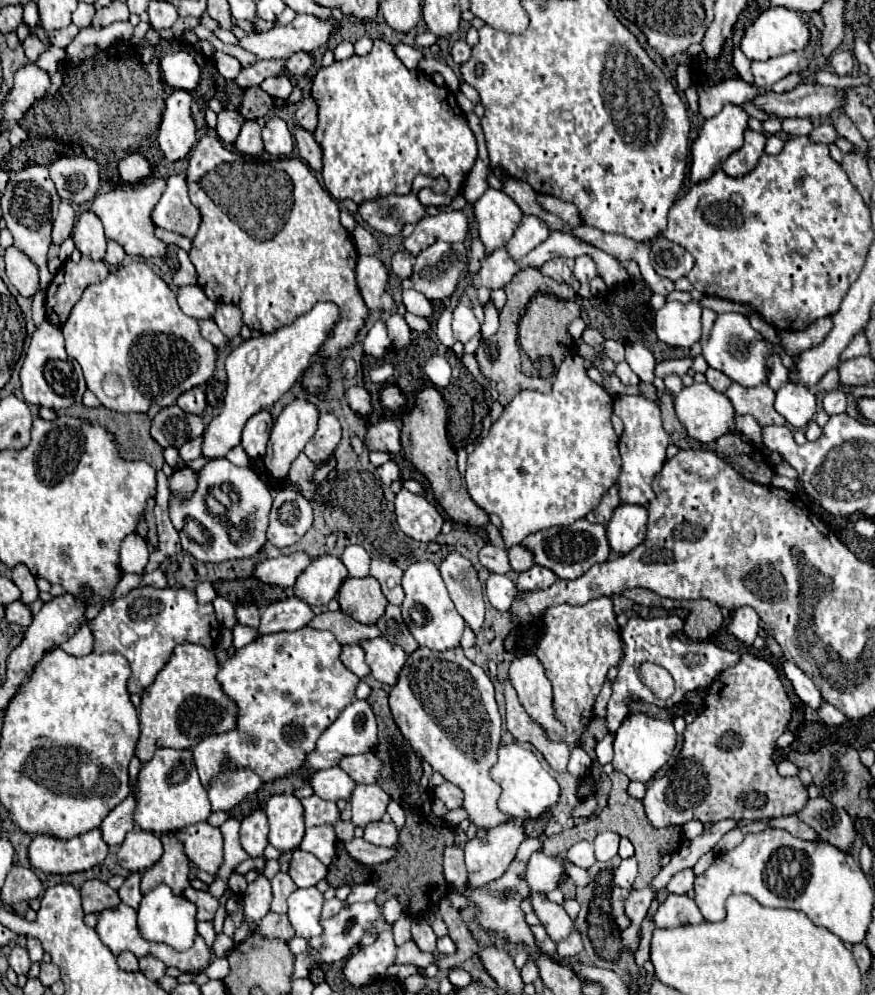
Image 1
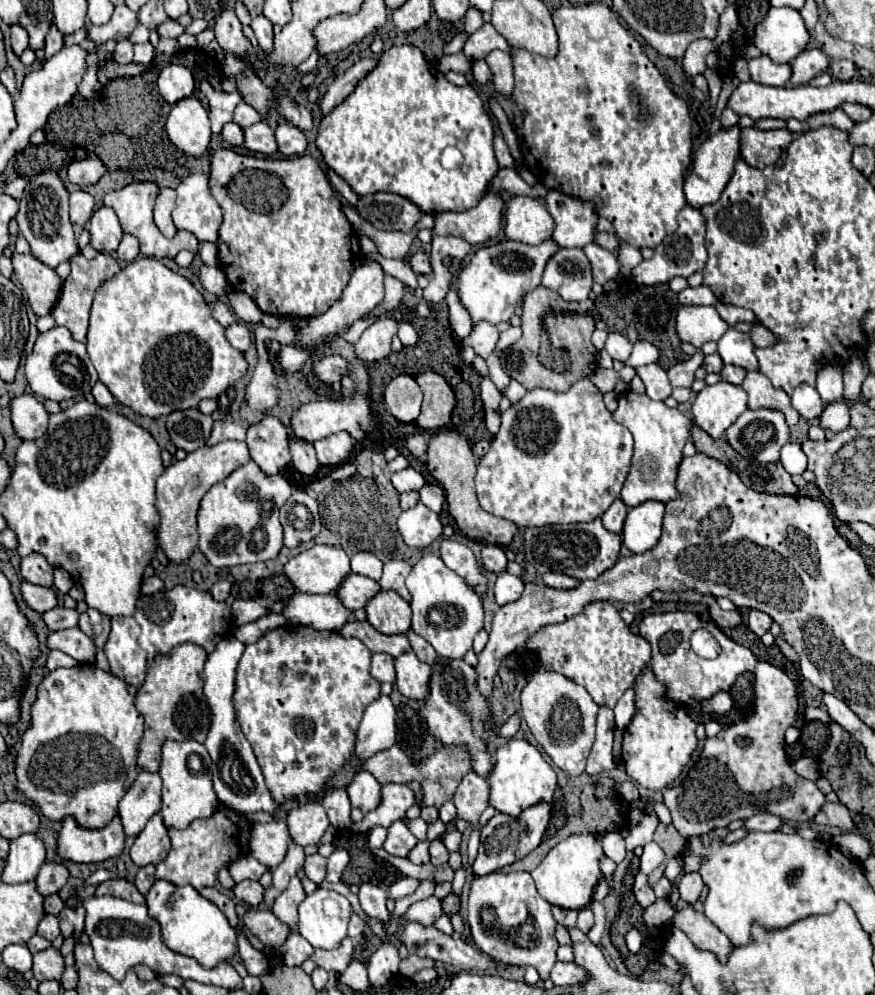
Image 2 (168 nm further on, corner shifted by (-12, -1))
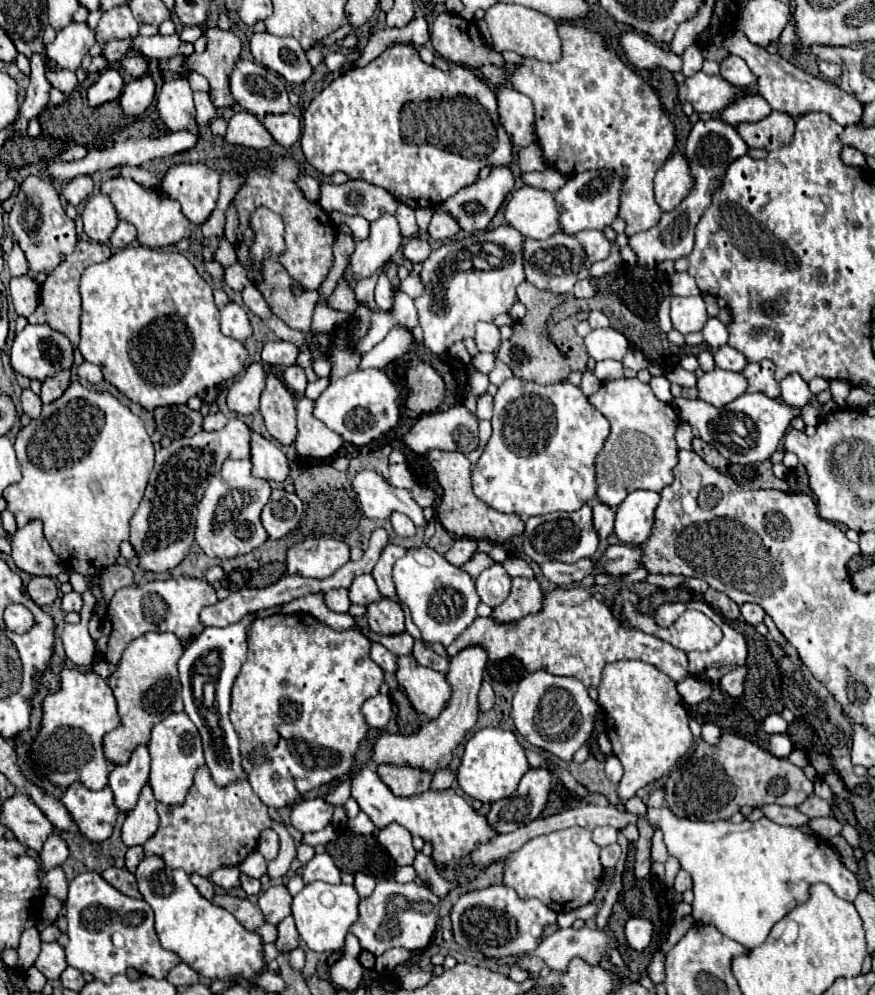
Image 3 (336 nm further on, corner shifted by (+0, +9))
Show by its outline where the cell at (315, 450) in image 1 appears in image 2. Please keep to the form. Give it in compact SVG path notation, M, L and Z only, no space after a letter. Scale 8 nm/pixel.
M347 432L331 434L323 440L317 440L313 446L317 450L317 460L321 464L341 464L349 458L355 440Z

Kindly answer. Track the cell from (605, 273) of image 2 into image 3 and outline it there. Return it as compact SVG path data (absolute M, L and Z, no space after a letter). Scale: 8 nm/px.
M583 230L583 232L577 232L575 238L581 242L581 246L587 252L591 262L597 262L597 260L603 260L603 258L609 256L611 242L603 236L603 232L599 232L599 230Z

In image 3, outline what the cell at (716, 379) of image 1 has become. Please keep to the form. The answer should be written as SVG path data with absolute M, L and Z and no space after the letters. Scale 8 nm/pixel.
M729 344L713 350L713 358L715 358L715 366L723 368L723 370L741 372L747 366L747 358L739 350L729 346Z

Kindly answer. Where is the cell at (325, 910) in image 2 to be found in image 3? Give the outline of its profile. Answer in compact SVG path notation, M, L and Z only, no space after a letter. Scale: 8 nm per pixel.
M315 882L305 886L295 898L293 898L293 916L295 924L299 930L299 936L303 942L313 950L313 952L333 952L333 950L343 950L345 946L345 936L349 934L349 928L359 920L359 894L355 886L347 884L325 884L325 882Z

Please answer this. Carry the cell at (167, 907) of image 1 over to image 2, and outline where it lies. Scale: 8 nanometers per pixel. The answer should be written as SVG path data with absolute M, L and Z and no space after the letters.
M157 880L147 894L149 916L161 924L161 936L167 948L197 958L203 966L211 968L221 960L229 960L237 952L237 932L229 926L223 912L203 898L191 886L175 886L167 880Z

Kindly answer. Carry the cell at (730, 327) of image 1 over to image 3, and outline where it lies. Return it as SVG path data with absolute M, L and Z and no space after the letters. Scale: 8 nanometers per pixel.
M717 318L707 320L707 324L705 324L705 328L701 332L703 332L705 342L713 350L717 350L717 348L721 348L721 346L727 344L727 326L721 320L717 320Z

